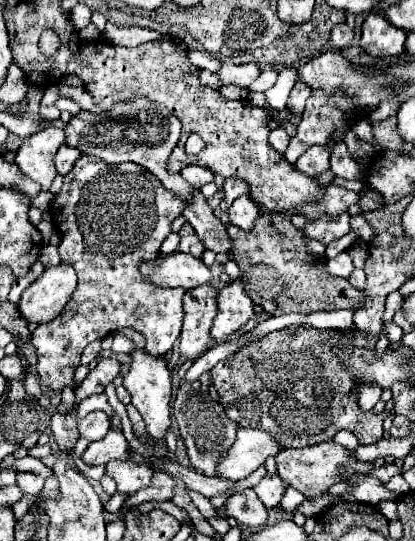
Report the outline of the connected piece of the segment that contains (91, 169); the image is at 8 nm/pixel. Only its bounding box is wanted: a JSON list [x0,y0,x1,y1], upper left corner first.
[32,156,188,392]

